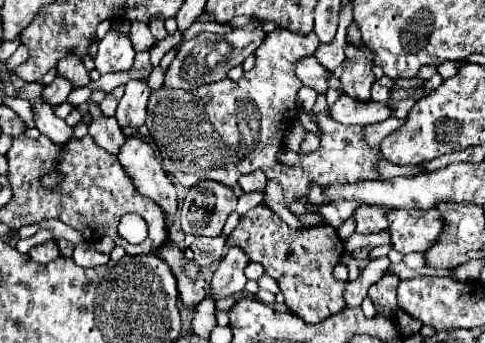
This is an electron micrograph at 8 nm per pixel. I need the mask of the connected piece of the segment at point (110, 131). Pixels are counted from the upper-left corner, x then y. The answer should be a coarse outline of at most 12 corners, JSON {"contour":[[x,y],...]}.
{"contour":[[95,103],[89,105],[93,123],[89,135],[101,149],[117,155],[125,135],[117,119],[103,117]]}

